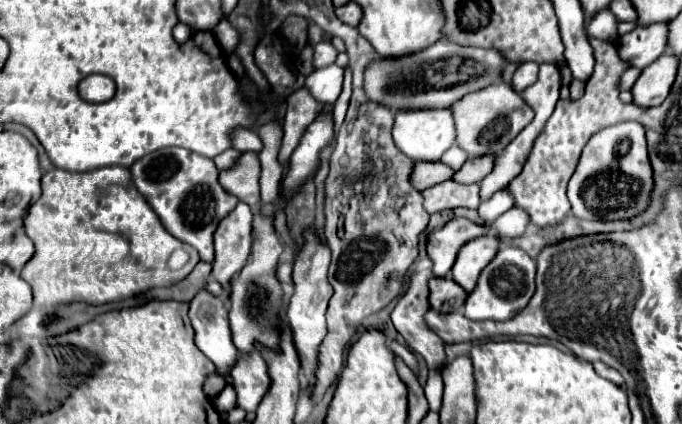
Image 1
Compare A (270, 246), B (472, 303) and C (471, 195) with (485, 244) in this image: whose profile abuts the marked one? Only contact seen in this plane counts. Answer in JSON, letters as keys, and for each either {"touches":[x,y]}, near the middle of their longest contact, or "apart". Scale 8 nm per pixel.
{"A":"apart","B":{"touches":[483,268]},"C":"apart"}

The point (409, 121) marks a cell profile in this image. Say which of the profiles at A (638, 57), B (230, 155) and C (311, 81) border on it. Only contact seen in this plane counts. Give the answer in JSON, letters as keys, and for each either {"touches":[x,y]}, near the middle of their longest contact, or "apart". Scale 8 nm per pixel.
{"A":"apart","B":"apart","C":"apart"}

